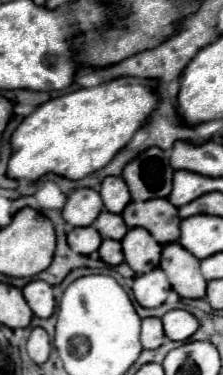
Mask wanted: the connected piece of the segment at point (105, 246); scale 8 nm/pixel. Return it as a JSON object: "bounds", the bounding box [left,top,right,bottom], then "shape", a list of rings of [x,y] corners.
{"bounds":[98,240,124,266],"shape":[[[104,240],[98,252],[100,252],[100,258],[110,266],[118,266],[118,264],[124,262],[122,246],[120,246],[118,240]]]}

